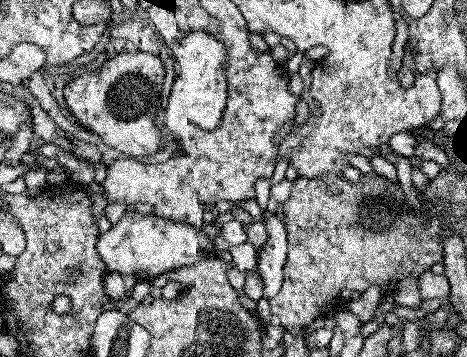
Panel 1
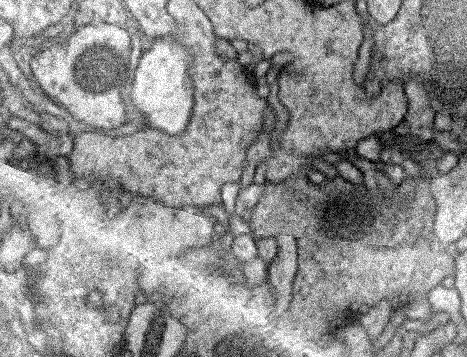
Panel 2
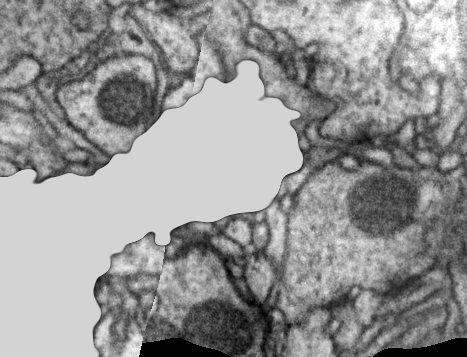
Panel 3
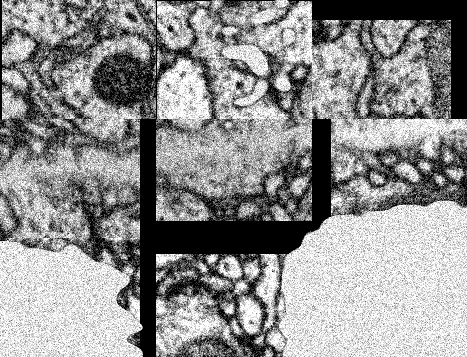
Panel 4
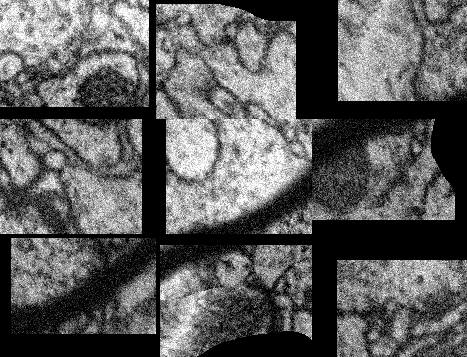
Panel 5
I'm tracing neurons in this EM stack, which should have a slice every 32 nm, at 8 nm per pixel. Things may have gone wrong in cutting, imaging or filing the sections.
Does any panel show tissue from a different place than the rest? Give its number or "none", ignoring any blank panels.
none

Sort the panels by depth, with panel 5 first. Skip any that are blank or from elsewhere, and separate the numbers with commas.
5, 3, 4, 2, 1

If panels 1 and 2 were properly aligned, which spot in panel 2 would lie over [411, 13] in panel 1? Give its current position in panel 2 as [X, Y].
[378, 18]

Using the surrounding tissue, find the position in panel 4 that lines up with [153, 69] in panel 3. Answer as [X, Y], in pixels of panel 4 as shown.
[148, 48]

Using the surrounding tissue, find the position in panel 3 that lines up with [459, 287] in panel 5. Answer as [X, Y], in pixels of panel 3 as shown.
[421, 271]

